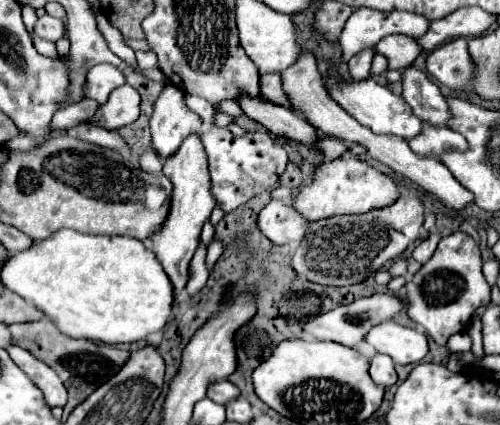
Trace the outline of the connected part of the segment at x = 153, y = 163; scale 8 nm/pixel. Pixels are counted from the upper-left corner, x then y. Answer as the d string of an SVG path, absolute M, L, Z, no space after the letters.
M148 148L148 150L140 156L140 168L144 168L144 172L154 172L154 174L160 174L160 172L162 172L162 160L160 160L160 156L154 152L154 148Z

